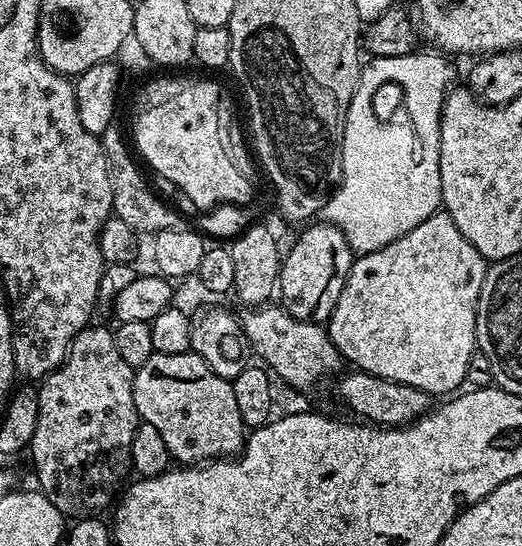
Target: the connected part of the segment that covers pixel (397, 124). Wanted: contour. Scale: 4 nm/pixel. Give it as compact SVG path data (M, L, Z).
M418 50L399 58L375 56L361 69L343 130L341 180L323 209L324 223L333 224L340 230L355 254L374 252L403 238L403 234L415 230L419 222L427 222L427 218L442 207L439 130L453 68L444 55L433 50L425 51L429 52Z

